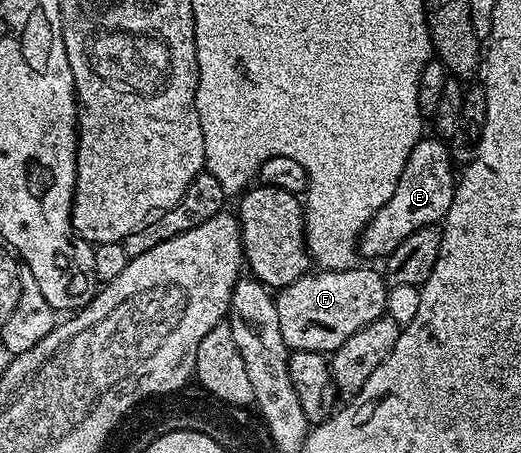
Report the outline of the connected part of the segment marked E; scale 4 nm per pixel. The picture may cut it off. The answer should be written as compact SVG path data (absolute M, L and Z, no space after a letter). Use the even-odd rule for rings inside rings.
M424 136L409 152L409 160L405 160L405 172L401 172L401 180L397 180L397 188L393 188L393 196L376 214L367 221L363 235L359 238L358 253L367 258L386 259L405 240L405 236L413 236L417 228L425 228L442 223L449 212L449 204L453 204L453 196L457 185L457 170L451 161L451 147L438 136Z

